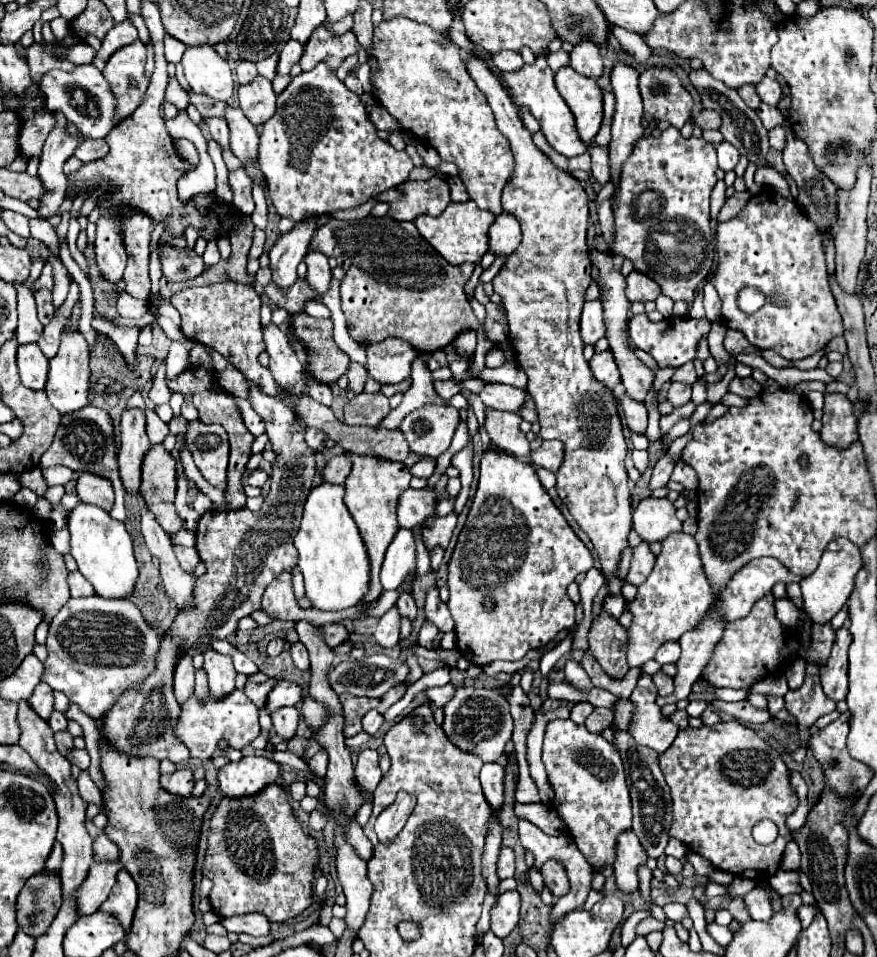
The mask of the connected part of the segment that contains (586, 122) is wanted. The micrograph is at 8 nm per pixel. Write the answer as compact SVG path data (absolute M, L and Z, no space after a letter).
M569 65L561 67L555 73L555 85L565 103L569 105L571 113L575 115L579 137L589 143L597 135L603 119L601 87L597 85L597 81L591 81L591 77L575 73Z

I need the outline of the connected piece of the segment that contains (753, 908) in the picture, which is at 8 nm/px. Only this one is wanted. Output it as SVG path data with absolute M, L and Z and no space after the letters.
M769 881L755 883L753 891L745 895L745 905L747 905L751 917L757 921L769 921L773 915L771 903L775 897L779 897L779 893L771 887Z

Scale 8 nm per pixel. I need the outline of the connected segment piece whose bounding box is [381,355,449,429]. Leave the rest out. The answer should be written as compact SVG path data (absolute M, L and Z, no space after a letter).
M421 355L415 357L413 365L411 365L411 387L409 391L403 393L403 401L397 409L393 409L383 421L381 425L387 429L397 429L403 421L405 415L409 415L411 411L423 407L423 405L449 405L445 399L441 399L433 387L433 377L429 367L425 365L425 361L421 359Z

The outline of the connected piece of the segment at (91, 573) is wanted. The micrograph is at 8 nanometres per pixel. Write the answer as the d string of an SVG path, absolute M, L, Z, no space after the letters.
M79 503L69 513L69 533L71 555L75 557L81 575L95 587L95 593L105 599L129 599L131 593L135 593L139 569L133 555L131 535L125 525L95 505Z

